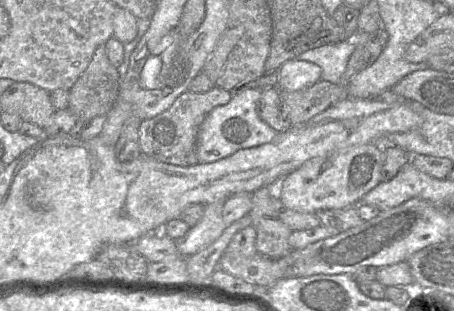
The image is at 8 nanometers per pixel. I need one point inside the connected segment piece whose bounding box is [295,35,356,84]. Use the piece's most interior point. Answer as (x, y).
(333, 58)

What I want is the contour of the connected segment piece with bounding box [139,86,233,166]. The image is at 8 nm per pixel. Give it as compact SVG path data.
M217 86L205 93L185 91L169 109L153 118L141 121L139 144L142 155L177 166L192 166L199 163L196 142L200 125L215 107L227 104L232 96L232 91Z

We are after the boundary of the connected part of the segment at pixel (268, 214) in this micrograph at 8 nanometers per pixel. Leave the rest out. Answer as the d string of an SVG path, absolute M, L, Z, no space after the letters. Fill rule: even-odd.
M271 185L263 186L251 195L249 215L257 232L258 254L271 259L286 256L292 250L288 242L292 230L279 217L282 202L271 196Z

